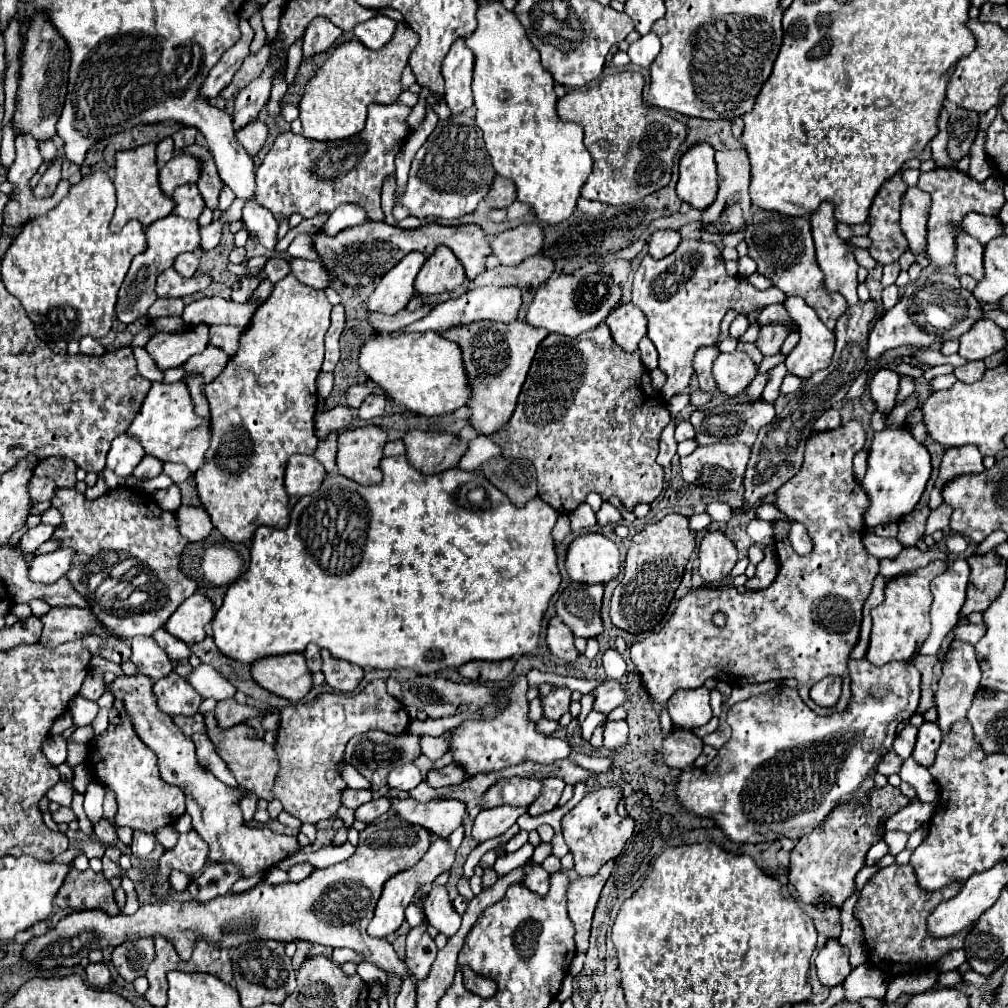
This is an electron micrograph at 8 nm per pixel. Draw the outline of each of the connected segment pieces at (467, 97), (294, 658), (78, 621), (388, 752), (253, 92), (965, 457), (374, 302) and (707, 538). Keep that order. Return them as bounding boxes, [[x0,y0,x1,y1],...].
[[441,37,475,113],[249,653,311,701],[39,607,107,649],[345,731,421,797],[231,65,273,131],[929,445,985,509],[367,253,425,315],[699,531,737,585]]

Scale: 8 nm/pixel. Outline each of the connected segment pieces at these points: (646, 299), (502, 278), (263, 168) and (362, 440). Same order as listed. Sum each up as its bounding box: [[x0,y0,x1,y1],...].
[[631,241,785,401],[469,255,553,317],[253,101,411,221],[337,425,387,485]]

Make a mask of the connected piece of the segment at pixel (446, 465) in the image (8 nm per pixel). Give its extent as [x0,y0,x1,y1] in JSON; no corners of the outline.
[403,431,467,473]

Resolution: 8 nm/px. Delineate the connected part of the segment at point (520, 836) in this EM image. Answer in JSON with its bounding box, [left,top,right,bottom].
[497,831,527,853]

